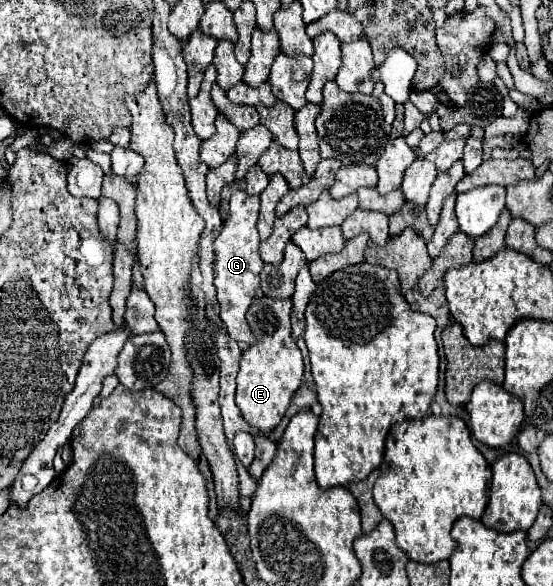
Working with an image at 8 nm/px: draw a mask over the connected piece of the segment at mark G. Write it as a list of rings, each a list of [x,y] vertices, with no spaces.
[[[233,193],[229,219],[225,221],[219,237],[215,239],[215,287],[217,301],[221,305],[221,319],[227,327],[231,339],[253,345],[255,337],[247,325],[247,309],[259,291],[259,273],[263,261],[259,257],[259,232],[257,221],[259,214],[259,197],[249,197],[247,193]]]

